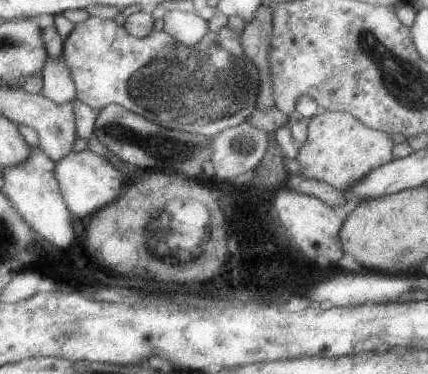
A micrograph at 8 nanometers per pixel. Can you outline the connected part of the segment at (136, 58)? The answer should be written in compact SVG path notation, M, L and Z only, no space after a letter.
M88 16L85 21L76 23L75 29L63 39L61 54L73 79L75 98L90 108L98 111L107 104L117 104L165 129L213 138L220 131L247 120L255 110L259 83L257 69L245 57L239 40L239 35L227 26L221 27L217 33L208 31L190 46L176 42L162 30L151 30L145 37L137 39L114 19Z

